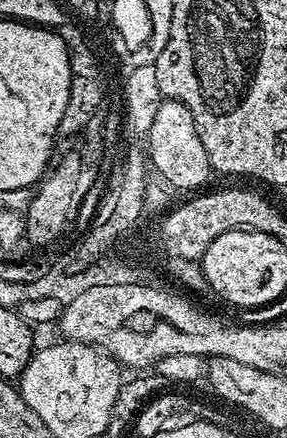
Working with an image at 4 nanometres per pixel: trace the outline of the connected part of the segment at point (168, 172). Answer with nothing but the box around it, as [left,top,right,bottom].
[146,101,212,191]

